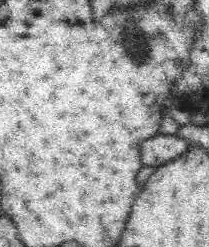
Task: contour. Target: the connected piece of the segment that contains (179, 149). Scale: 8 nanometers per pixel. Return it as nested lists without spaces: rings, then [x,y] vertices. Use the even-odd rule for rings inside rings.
[[[160,134],[158,137],[152,137],[140,145],[140,157],[142,163],[148,167],[157,167],[164,165],[165,162],[172,161],[180,153],[184,153],[189,147],[189,143],[174,135]]]

